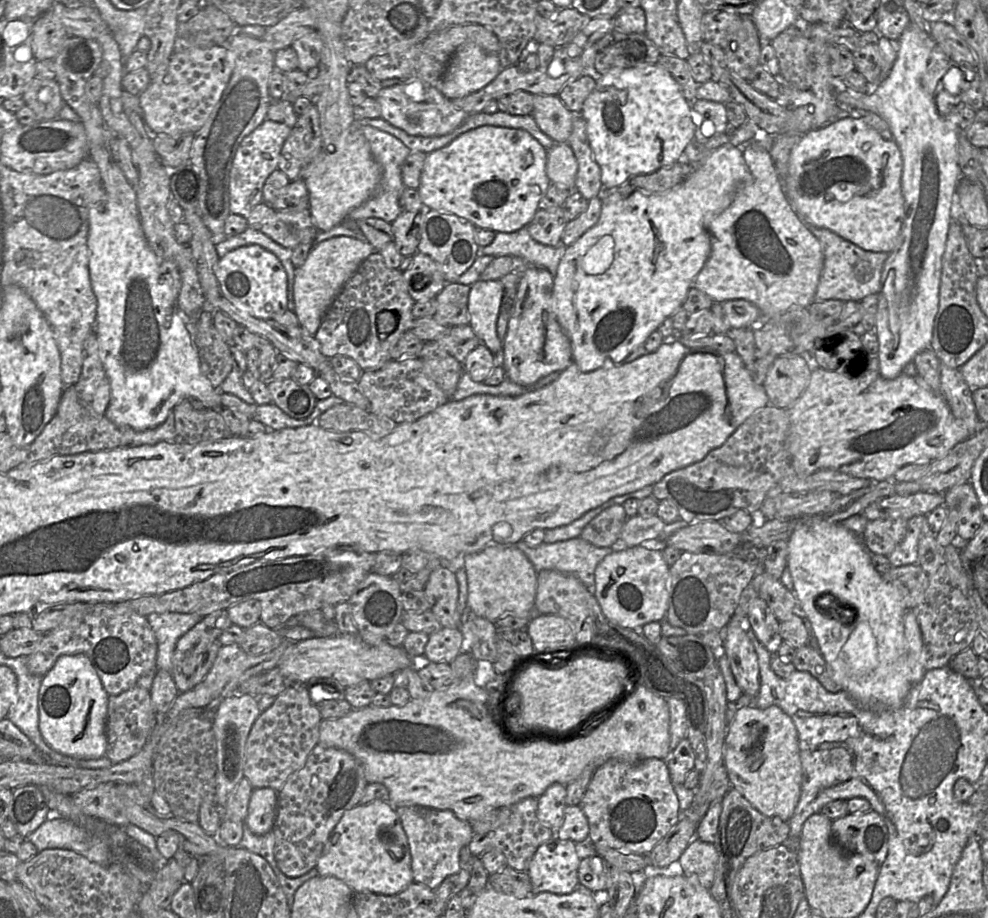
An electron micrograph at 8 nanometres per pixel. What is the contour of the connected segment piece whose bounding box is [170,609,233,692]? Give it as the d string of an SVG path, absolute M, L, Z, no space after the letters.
M221 609L204 616L178 639L170 673L179 692L193 689L194 674L205 647L219 636L221 630L233 625L226 610Z

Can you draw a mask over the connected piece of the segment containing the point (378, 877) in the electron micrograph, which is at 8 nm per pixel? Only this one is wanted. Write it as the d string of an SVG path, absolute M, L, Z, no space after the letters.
M375 800L347 810L331 832L315 869L319 876L333 876L356 892L395 895L413 880L408 839L394 805Z

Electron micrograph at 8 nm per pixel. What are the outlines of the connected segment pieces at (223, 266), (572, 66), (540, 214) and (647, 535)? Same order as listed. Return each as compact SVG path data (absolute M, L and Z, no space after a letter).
M246 245L228 252L217 262L215 275L219 283L220 293L257 318L272 319L275 314L288 309L288 279L285 269L272 252L260 245Z
M569 43L555 49L551 62L547 69L534 71L520 71L517 66L509 66L500 73L484 88L468 96L451 100L453 105L467 114L476 114L483 111L486 104L502 96L509 96L516 91L527 91L531 94L555 95L568 82L577 79L584 74L584 65L581 60L582 49L574 43Z
M557 206L549 209L538 209L526 227L535 241L543 245L557 246L562 244L562 233L566 224L563 206Z
M639 514L627 517L618 543L633 547L646 540L658 539L665 525L666 523L657 514L649 517L643 517Z

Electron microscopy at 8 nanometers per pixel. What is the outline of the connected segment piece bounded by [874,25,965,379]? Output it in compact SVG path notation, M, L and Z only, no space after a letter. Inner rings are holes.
M910 25L897 41L897 48L897 59L890 72L874 90L881 99L881 117L889 124L902 155L901 189L905 204L905 218L898 243L884 263L878 292L875 332L879 341L880 373L886 379L897 378L902 374L904 366L913 362L917 353L930 347L938 312L942 257L952 221L951 210L956 200L957 186L962 177L958 165L958 127L960 110L965 106L963 101L955 102L956 95L944 90L942 80L953 63L927 32ZM938 98L941 98L941 102L951 102L952 99L953 106L940 107Z

